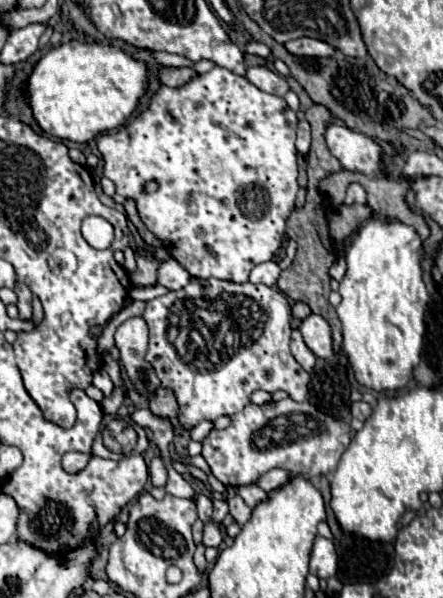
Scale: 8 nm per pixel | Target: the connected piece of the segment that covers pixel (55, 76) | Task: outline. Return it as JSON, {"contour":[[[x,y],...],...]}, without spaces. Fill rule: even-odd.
{"contour":[[[71,39],[51,49],[33,67],[27,81],[33,117],[47,135],[87,143],[103,131],[123,125],[147,93],[147,65],[123,49],[107,43]]]}

